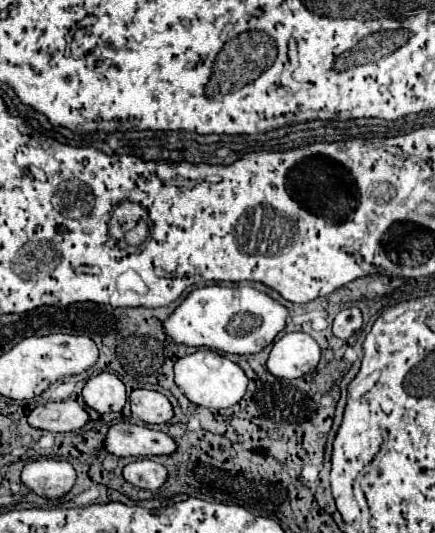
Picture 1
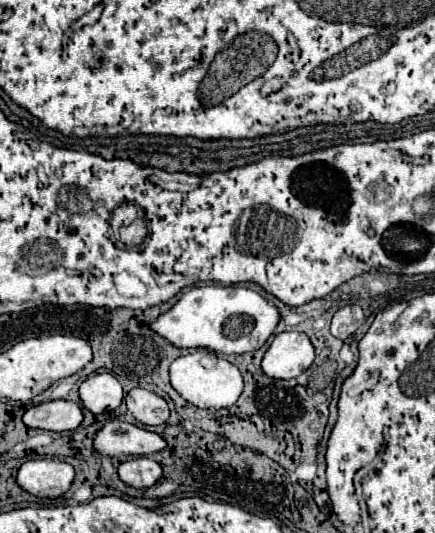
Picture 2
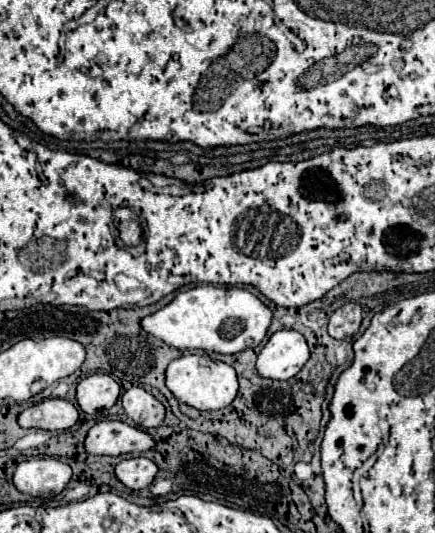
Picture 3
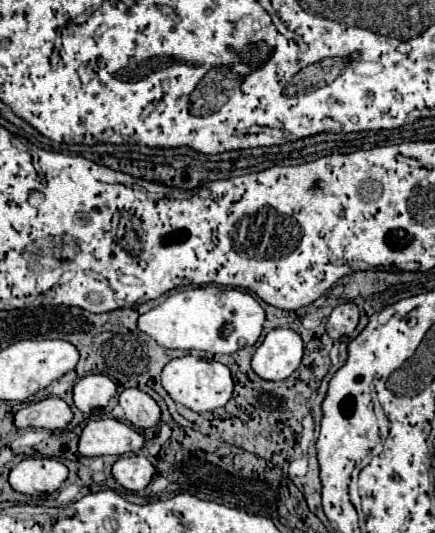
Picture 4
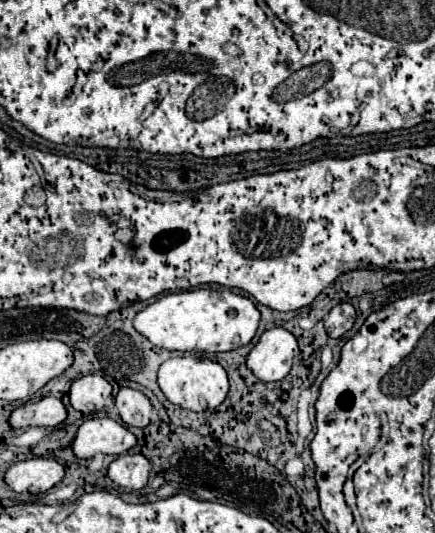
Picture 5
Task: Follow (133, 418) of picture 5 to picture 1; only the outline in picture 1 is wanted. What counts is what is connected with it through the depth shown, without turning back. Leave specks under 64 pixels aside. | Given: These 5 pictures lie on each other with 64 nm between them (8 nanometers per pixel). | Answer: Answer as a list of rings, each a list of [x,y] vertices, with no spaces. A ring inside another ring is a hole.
[[[134,390],[130,394],[130,408],[146,424],[166,424],[174,416],[170,400],[154,390]]]

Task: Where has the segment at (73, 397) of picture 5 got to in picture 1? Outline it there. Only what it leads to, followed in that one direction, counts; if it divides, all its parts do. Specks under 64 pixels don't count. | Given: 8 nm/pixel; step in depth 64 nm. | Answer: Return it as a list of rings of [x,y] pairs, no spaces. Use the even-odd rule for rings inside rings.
[[[102,372],[90,378],[82,390],[82,398],[86,406],[94,408],[96,412],[120,412],[128,400],[124,382],[110,372]]]

